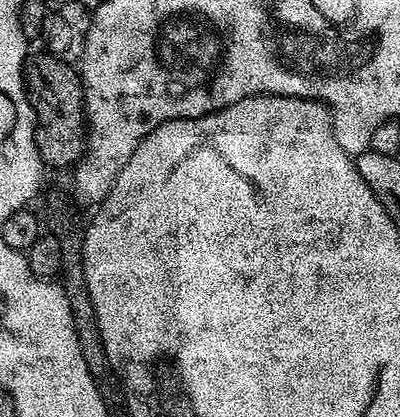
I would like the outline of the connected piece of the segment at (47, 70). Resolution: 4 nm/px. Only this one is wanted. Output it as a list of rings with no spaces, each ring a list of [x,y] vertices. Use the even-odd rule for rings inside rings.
[[[46,51],[28,52],[23,61],[23,88],[27,90],[27,98],[35,109],[35,142],[39,157],[44,166],[55,169],[70,170],[83,155],[85,148],[85,114],[83,111],[83,83],[80,74],[71,65],[66,65],[63,57],[54,57]]]

